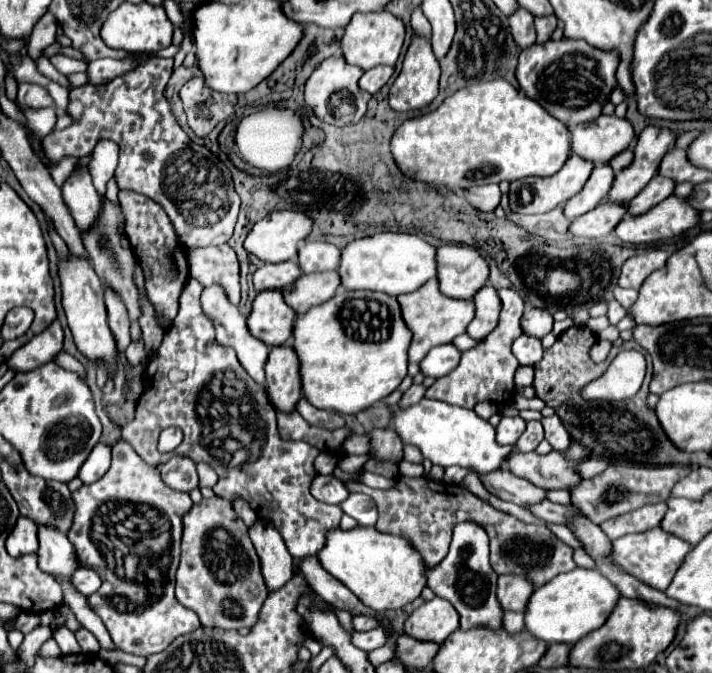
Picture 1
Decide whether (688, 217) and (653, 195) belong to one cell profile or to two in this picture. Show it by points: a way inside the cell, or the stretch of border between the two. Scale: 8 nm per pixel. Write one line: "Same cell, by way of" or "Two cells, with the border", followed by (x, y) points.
Two cells, with the border (627, 215), (642, 215), (643, 213), (649, 211), (649, 209), (652, 209), (653, 207), (659, 205), (661, 201), (668, 199), (673, 194)

